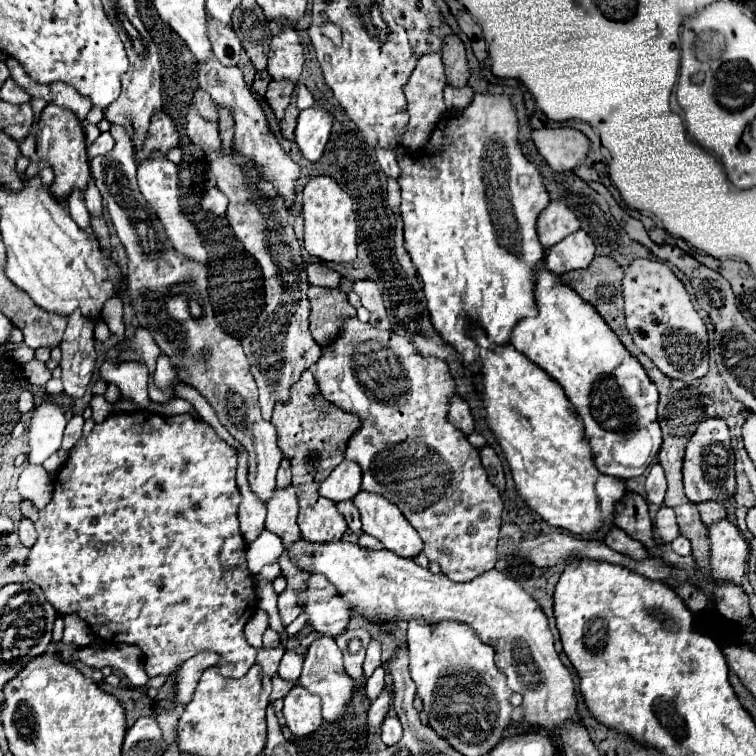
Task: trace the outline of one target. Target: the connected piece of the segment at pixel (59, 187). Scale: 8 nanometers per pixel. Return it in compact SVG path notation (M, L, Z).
M46 106L38 124L34 126L36 136L36 154L42 162L48 162L54 170L54 182L50 192L56 200L66 202L74 190L84 190L88 186L90 168L88 168L88 154L86 154L86 136L82 126L76 122L76 116L68 108L60 106Z

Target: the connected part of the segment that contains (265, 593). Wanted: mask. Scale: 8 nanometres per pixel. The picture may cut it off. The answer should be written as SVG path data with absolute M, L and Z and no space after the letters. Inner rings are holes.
M262 576L256 578L256 594L258 594L258 608L268 612L268 620L270 620L270 628L274 628L276 632L284 634L284 626L280 622L278 616L278 608L276 608L276 592L272 588L272 582L266 582Z

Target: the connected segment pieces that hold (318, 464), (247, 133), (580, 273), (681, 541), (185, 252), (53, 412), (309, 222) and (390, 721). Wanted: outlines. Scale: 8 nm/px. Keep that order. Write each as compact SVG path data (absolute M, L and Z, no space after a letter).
M304 372L296 384L290 388L290 400L274 404L272 424L278 430L278 446L282 454L292 464L292 486L296 488L300 514L298 526L302 536L310 542L340 540L346 532L346 520L336 510L336 504L328 498L322 498L318 488L322 480L340 464L338 448L344 452L348 438L360 426L360 420L354 414L348 414L320 396L312 372Z
M210 56L198 72L198 84L202 90L206 90L212 96L212 100L218 106L228 108L230 114L234 116L234 144L232 144L234 154L252 160L252 164L262 170L260 176L274 186L278 196L284 200L288 212L292 212L292 206L296 202L296 182L300 178L300 166L286 154L286 150L276 140L274 132L268 126L266 114L264 114L258 98L254 98L252 90L246 86L240 68L238 66L222 66L216 60L216 56Z
M596 256L592 260L592 264L584 270L576 270L576 272L568 272L564 274L564 280L586 300L590 302L598 314L608 322L608 326L618 334L620 342L630 350L632 354L632 348L636 348L636 344L632 342L628 330L626 330L626 324L624 324L624 310L622 310L622 268L608 256Z
M678 536L676 540L672 540L672 542L670 542L670 546L672 546L672 550L674 550L676 554L680 554L680 556L690 556L690 554L692 554L690 540L688 540L688 538L684 538L684 536Z
M152 152L150 158L144 158L138 162L138 188L142 192L142 196L148 200L148 204L152 206L152 210L156 212L158 220L162 222L168 240L172 242L172 246L176 248L178 254L196 260L200 264L208 262L208 252L204 248L202 236L196 230L194 222L188 220L188 216L182 210L180 204L180 194L178 194L178 166L172 164L166 156L162 156L160 152Z
M42 404L36 408L30 432L28 432L28 462L42 464L48 456L52 456L62 444L62 432L66 428L64 410L54 404Z
M314 176L302 190L304 246L308 254L328 262L352 262L356 258L356 214L352 198L330 176Z
M388 716L384 722L382 722L382 728L380 728L380 738L386 746L394 746L402 736L402 724L396 716Z

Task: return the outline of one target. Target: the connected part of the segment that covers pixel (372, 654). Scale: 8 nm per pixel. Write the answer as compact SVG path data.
M372 640L366 648L366 660L364 660L364 676L368 678L374 668L378 668L382 664L382 648L380 648L380 642L378 640Z

